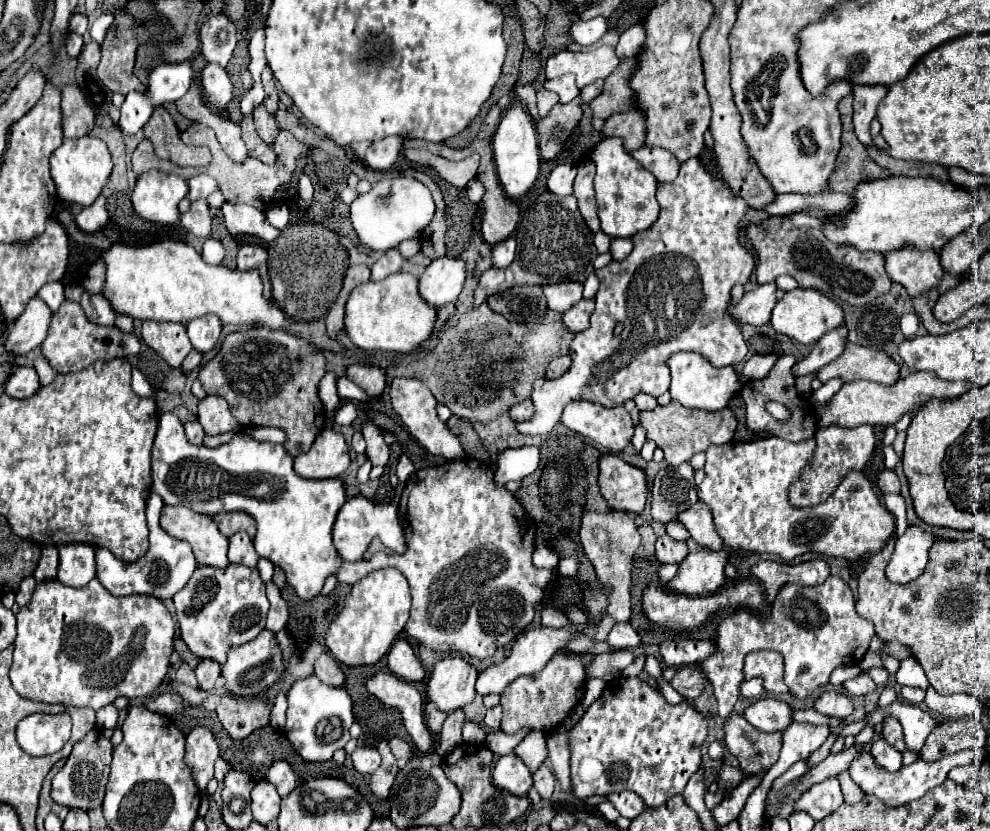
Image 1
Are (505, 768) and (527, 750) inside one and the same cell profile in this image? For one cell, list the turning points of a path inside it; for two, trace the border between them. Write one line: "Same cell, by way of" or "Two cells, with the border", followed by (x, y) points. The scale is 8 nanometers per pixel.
Two cells, with the border (514, 751), (524, 761), (524, 764), (527, 764), (527, 767), (530, 769), (530, 772), (532, 773)

